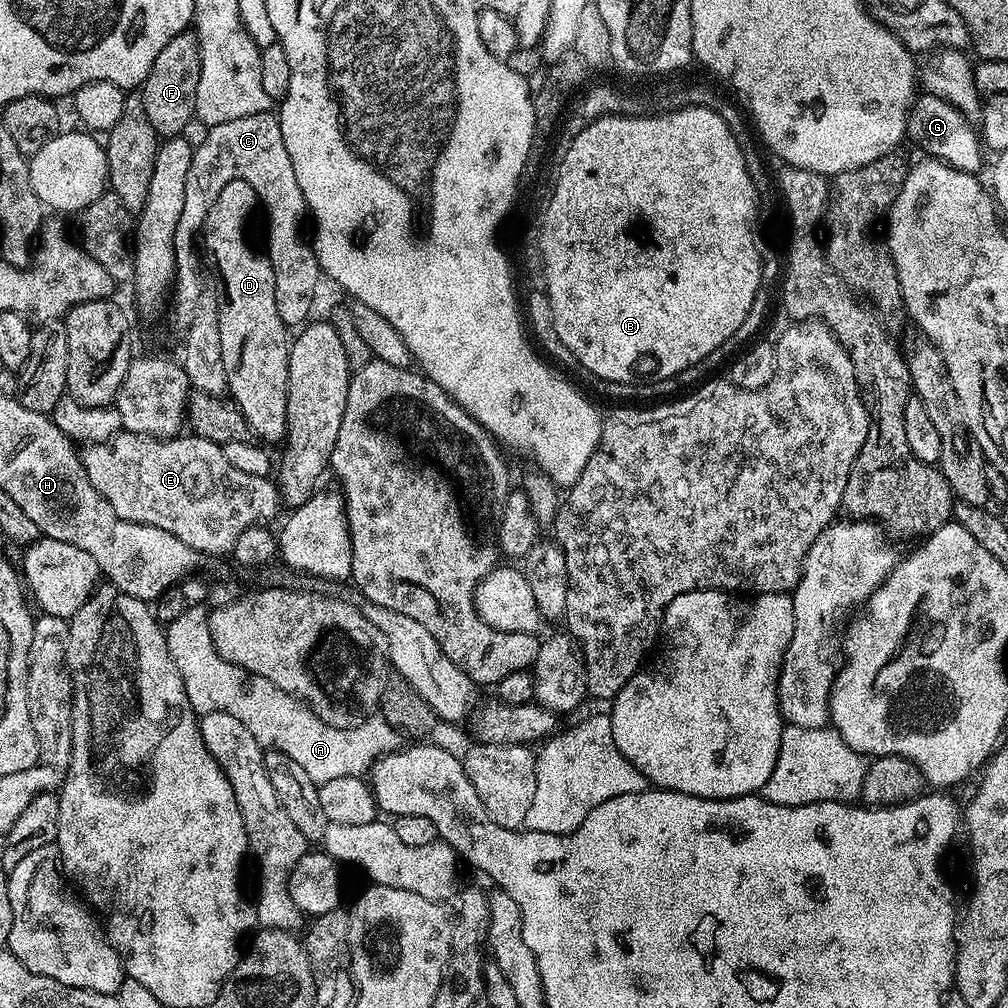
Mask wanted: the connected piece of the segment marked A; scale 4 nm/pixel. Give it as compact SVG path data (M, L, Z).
M188 607L166 628L170 658L174 658L174 666L178 666L178 674L182 674L182 686L188 699L188 707L193 712L197 714L205 712L234 714L234 718L238 718L242 722L242 726L246 726L246 730L250 730L250 734L254 734L254 738L261 748L265 750L273 748L282 750L282 754L290 754L290 758L294 758L294 762L298 762L298 766L302 766L302 770L306 770L308 777L318 786L331 782L333 778L363 777L381 757L395 752L401 747L401 733L394 731L379 715L373 714L352 728L335 728L322 722L322 718L314 715L312 709L303 700L296 699L286 690L278 690L278 686L274 686L274 682L266 682L266 678L247 672L234 662L222 658L222 654L214 646L212 635L208 633L208 614L207 607Z

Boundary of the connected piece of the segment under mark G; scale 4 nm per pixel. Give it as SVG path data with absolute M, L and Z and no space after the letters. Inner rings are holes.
M927 94L917 95L912 102L912 108L908 112L909 141L913 140L921 148L925 157L940 160L952 168L963 172L979 173L980 152L982 153L982 140L977 129L972 129L973 121L962 115L954 106L937 96Z

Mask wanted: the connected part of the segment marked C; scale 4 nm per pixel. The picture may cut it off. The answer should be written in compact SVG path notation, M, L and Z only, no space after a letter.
M272 110L250 114L209 127L204 133L204 141L197 143L192 153L189 181L213 176L217 185L245 180L254 186L257 201L268 211L266 255L272 261L276 279L278 314L284 324L303 325L313 315L312 299L322 281L322 273L313 245L300 237L300 215L305 215L306 205L302 186L298 186L298 177L294 174L294 162L290 162L286 142L282 140L279 115Z

